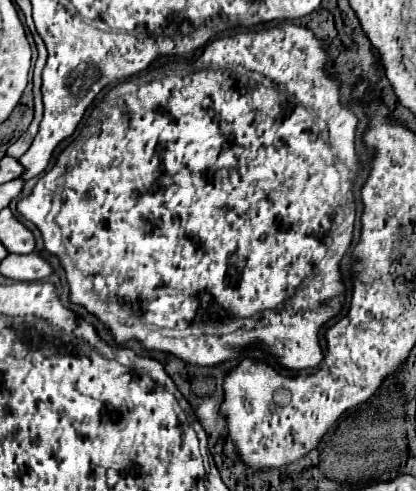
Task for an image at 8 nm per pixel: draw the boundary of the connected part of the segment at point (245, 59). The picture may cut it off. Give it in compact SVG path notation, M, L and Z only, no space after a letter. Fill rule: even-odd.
M286 23L286 25L280 25L280 27L272 27L272 29L262 29L262 31L250 31L250 33L238 33L238 35L232 35L232 37L224 37L224 39L216 39L216 41L214 41L214 43L210 43L210 45L208 45L208 47L206 47L206 49L204 49L204 53L202 53L202 57L200 57L200 61L194 61L194 63L190 63L190 69L186 69L186 75L184 75L184 67L182 67L182 65L178 65L178 67L176 67L176 69L172 69L172 67L168 67L168 65L160 65L160 67L156 67L156 69L152 69L152 71L150 71L150 73L148 73L148 75L164 75L164 79L154 79L154 81L152 81L152 83L146 83L146 85L140 85L140 87L138 87L138 91L136 91L136 79L130 79L130 81L126 81L126 83L120 83L120 85L116 85L116 89L114 89L114 91L116 91L116 95L122 95L122 97L118 97L118 99L116 99L116 103L114 103L114 105L112 105L112 107L110 107L110 111L108 111L108 113L102 113L102 115L100 115L100 123L98 123L98 131L96 131L96 133L94 133L94 135L92 135L92 137L90 137L90 139L88 139L88 141L86 141L86 143L84 143L84 145L82 145L82 151L80 151L80 153L78 153L78 159L76 159L76 165L74 165L74 169L72 169L72 171L68 171L68 173L66 173L66 187L64 187L64 169L67 169L67 167L68 167L68 166L71 166L71 165L73 165L73 164L74 164L74 163L73 163L73 161L74 161L74 159L75 159L75 158L76 158L76 157L74 157L74 155L73 155L73 154L74 154L74 151L75 151L75 150L76 150L76 149L78 149L78 148L80 148L80 147L79 147L79 145L78 145L78 144L75 144L75 141L74 141L74 142L72 142L72 143L71 143L71 144L70 144L70 145L69 145L69 146L68 146L68 147L67 147L67 148L66 148L66 149L65 149L65 150L63 150L63 151L62 151L62 152L61 152L61 153L60 153L60 155L59 155L59 156L58 156L58 158L57 158L57 160L56 160L56 163L55 163L55 164L54 164L54 169L50 169L50 171L48 171L48 173L46 173L46 175L42 175L42 177L40 177L40 181L38 181L38 185L36 185L36 189L34 189L34 193L32 193L32 195L30 195L30 197L28 197L28 199L22 199L22 201L20 201L20 203L18 203L18 211L20 211L20 213L22 213L22 215L24 215L24 217L26 217L26 219L28 219L28 221L32 221L32 223L34 223L34 225L36 225L36 227L38 227L38 229L40 229L40 231L42 231L42 235L44 235L44 245L46 245L46 249L50 249L50 253L54 253L54 255L58 255L58 257L60 257L60 261L62 261L62 265L64 265L64 269L66 269L66 277L68 277L68 283L70 283L70 299L72 299L72 303L80 303L80 305L84 305L84 307L86 307L86 309L88 309L88 311L90 311L90 313L94 313L94 315L96 315L96 317L98 317L98 319L100 319L100 321L102 321L102 323L106 323L106 325L108 325L108 327L110 327L110 331L112 331L112 335L114 335L114 337L116 337L116 341L118 341L118 343L124 343L124 341L128 341L128 339L138 339L138 341L142 341L142 343L144 343L144 347L146 347L146 349L158 349L158 351L168 351L168 353L172 353L172 355L176 355L176 357L180 357L180 359L182 359L182 361L188 361L188 363L196 363L196 365L218 365L218 363L222 363L222 361L230 361L230 359L238 359L238 357L240 357L240 353L242 353L242 351L244 351L244 347L248 347L248 345L260 345L260 347L262 347L262 349L264 349L264 351L266 351L266 353L270 353L270 355L274 355L274 357L276 357L276 359L278 359L278 363L280 363L280 365L284 365L284 367L290 367L290 369L296 369L296 371L300 371L300 369L310 369L310 367L316 367L316 365L318 365L318 363L320 363L320 361L322 361L322 351L320 351L320 345L318 345L318 331L320 331L320 327L322 327L322 325L324 325L324 323L326 323L326 321L328 321L328 319L330 319L330 317L334 317L334 315L336 315L336 313L338 313L338 311L340 311L340 305L342 305L342 301L344 301L344 285L342 285L342 281L340 281L340 271L338 271L338 263L340 263L340 259L342 259L342 257L344 257L344 253L346 253L346 249L348 249L348 245L350 245L350 241L352 241L352 229L354 229L354 217L356 217L356 215L354 215L354 213L356 213L356 207L355 207L355 204L354 204L354 196L353 196L353 191L351 191L351 186L353 186L353 181L354 181L354 179L355 179L355 178L356 178L356 177L357 177L357 176L358 176L358 174L359 174L359 172L360 172L360 166L359 166L359 165L358 165L358 158L357 158L357 155L356 155L356 153L355 153L355 151L356 151L356 148L355 148L355 133L356 133L356 128L357 128L357 124L358 124L358 119L356 119L356 115L354 115L354 113L352 113L352 111L350 111L350 109L348 109L348 108L350 108L350 106L348 106L348 105L347 105L347 104L346 104L346 103L344 103L344 102L342 102L342 101L341 101L341 98L340 98L340 93L339 93L339 87L338 87L338 85L336 85L336 81L334 81L334 79L330 79L330 77L328 77L328 75L326 75L326 71L324 71L324 65L326 65L326 61L328 61L328 59L330 59L330 57L328 57L328 53L326 53L326 51L324 51L324 47L322 47L322 45L320 45L320 43L318 43L318 39L316 39L316 37L314 37L314 35L312 35L312 31L308 31L308 29L306 29L306 27L298 27L298 25L292 25L292 23ZM341 154L342 154L342 155L344 155L344 156L348 156L348 160L347 160L347 159L340 159L340 160L338 160L338 162L337 162L337 163L335 163L335 165L334 165L334 155L341 155ZM48 213L51 213L51 216L53 216L53 217L56 217L56 216L57 216L57 215L58 215L58 217L56 217L56 223L58 223L58 227L60 227L60 237L62 237L62 243L64 243L64 245L62 245L62 243L60 243L60 237L58 237L58 231L56 231L56 225L52 225L52 223L50 223L50 225L48 225L48 223L46 223L46 221L44 221L44 219L46 219L46 217L48 217ZM72 265L74 265L74 267L76 267L76 269L78 269L78 271L80 271L80 273L84 273L84 275L86 275L86 277L88 277L88 279L90 279L90 281L92 281L92 285L88 285L88 281L84 281L84 277L80 277L80 273L76 273L76 269L72 269ZM244 317L254 317L254 319L250 319L250 321L248 321L248 329L236 329L236 331L232 331L232 333L222 333L222 335L220 335L220 333L218 333L218 335L204 335L204 333L214 333L214 327L208 327L208 325L224 325L224 323L226 323L226 321L244 321ZM154 327L156 327L156 329L158 329L158 331L162 331L162 329L164 329L164 327L168 327L168 329L178 329L178 331L190 331L190 333L192 333L192 331L200 331L200 333L202 333L202 335L200 335L200 337L184 337L184 339L174 339L174 337L156 337L156 331L154 331Z

